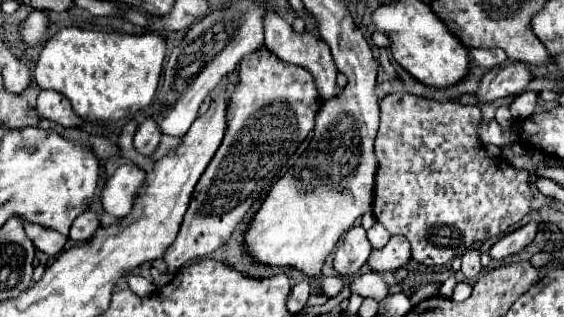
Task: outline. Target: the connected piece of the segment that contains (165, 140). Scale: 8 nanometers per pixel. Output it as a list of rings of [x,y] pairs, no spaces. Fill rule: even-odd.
[[[163,135],[163,137],[161,137],[161,143],[157,145],[157,151],[155,151],[153,155],[149,155],[149,159],[153,159],[153,161],[161,159],[161,157],[163,157],[163,155],[167,155],[171,149],[175,149],[179,143],[181,143],[181,139],[179,139],[179,137]]]

